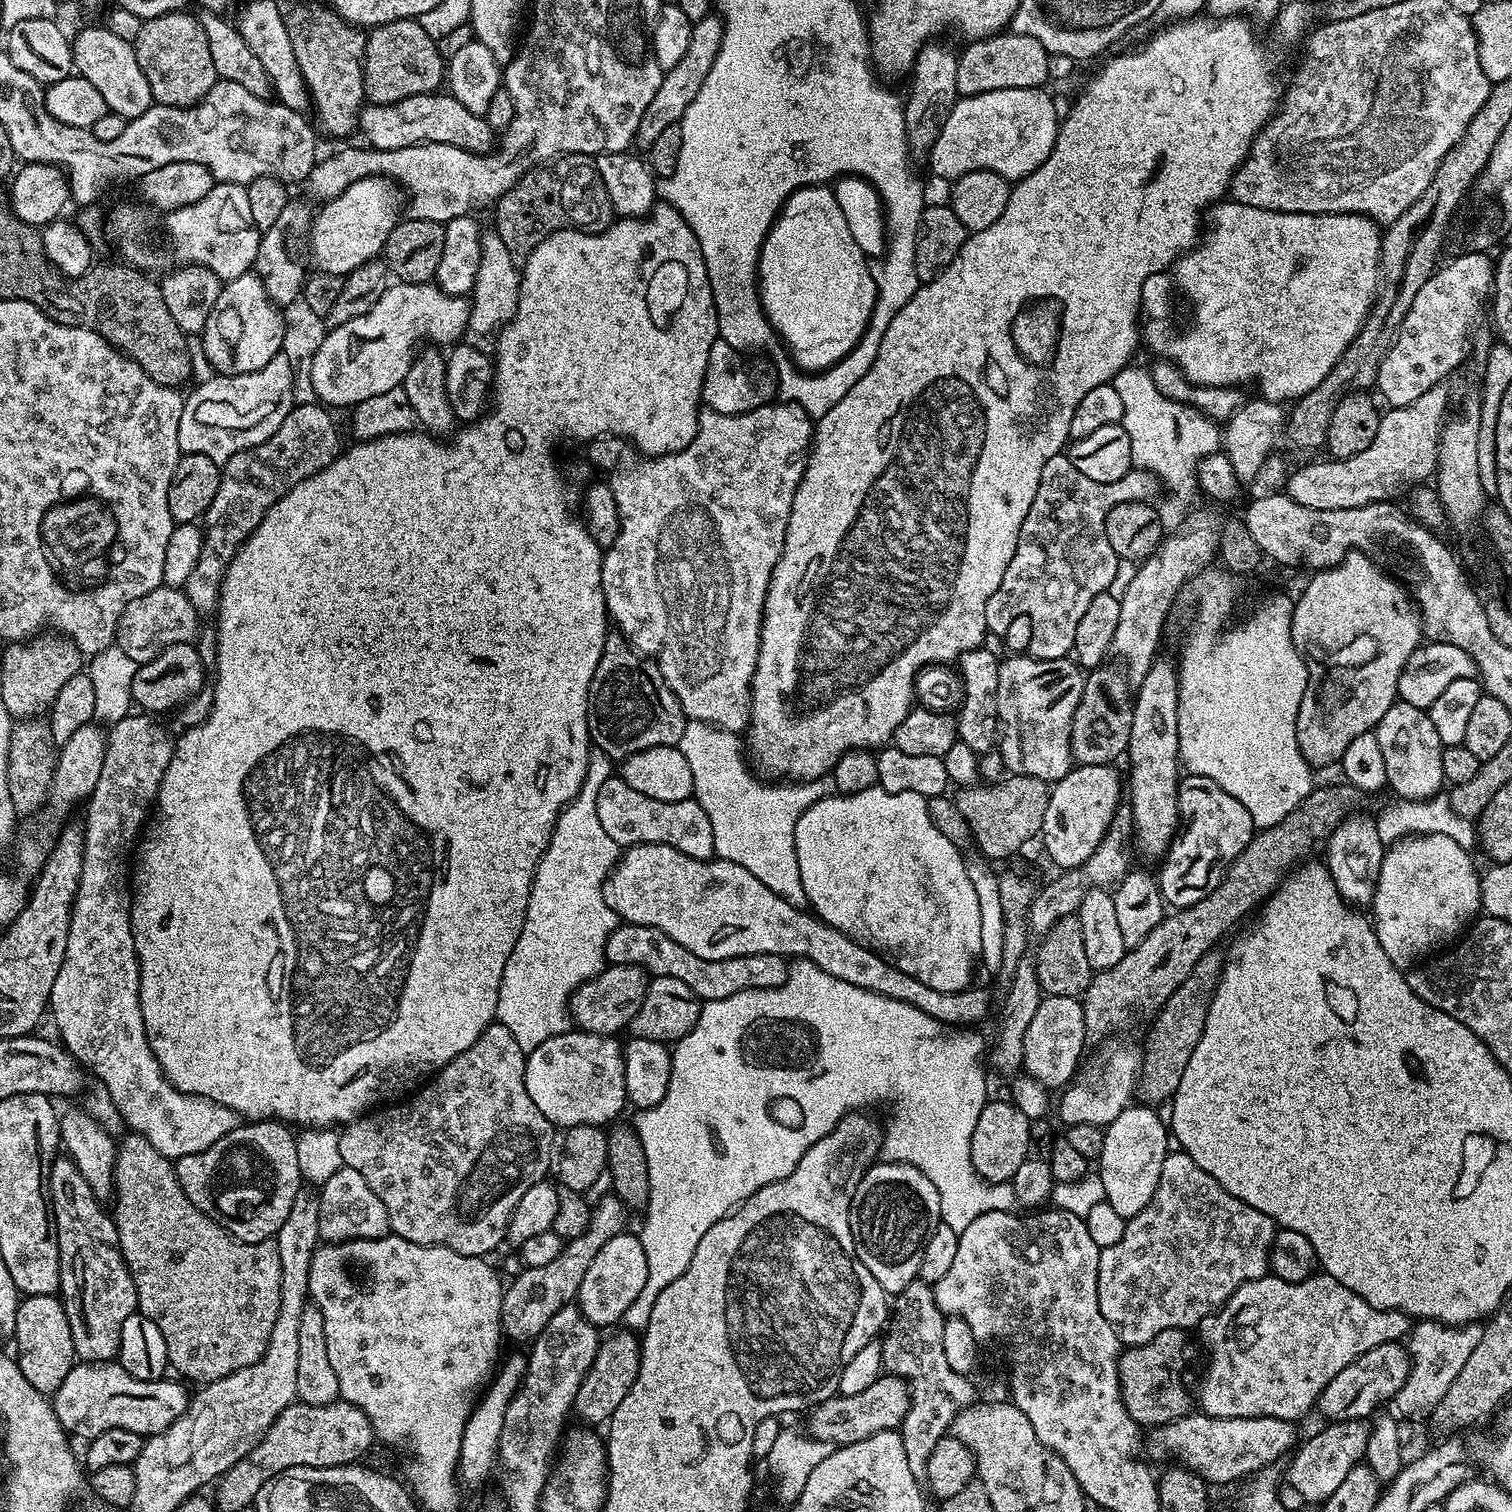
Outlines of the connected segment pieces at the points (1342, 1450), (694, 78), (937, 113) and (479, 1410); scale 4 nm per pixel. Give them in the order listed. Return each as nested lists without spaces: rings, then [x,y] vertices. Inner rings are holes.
[[[1338,1420],[1323,1426],[1325,1428],[1314,1433],[1305,1444],[1303,1441],[1287,1461],[1288,1484],[1296,1491],[1297,1498],[1308,1504],[1319,1505],[1328,1500],[1346,1479],[1346,1474],[1350,1474],[1352,1467],[1361,1463],[1366,1454],[1368,1420]]]
[[[710,14],[706,18],[695,21],[690,34],[690,46],[686,46],[686,54],[675,64],[674,70],[665,72],[662,78],[662,86],[654,93],[650,106],[646,106],[646,114],[642,114],[642,122],[638,122],[638,130],[634,141],[635,147],[647,150],[658,139],[658,134],[666,130],[666,126],[677,123],[684,117],[686,106],[694,102],[694,94],[702,90],[702,82],[706,74],[710,74],[710,66],[714,66],[714,58],[718,56],[718,50],[722,44],[724,33],[724,21],[719,15]]]
[[[929,42],[916,55],[916,62],[910,69],[912,89],[908,92],[908,100],[903,101],[906,118],[906,134],[908,135],[908,151],[913,157],[927,157],[934,146],[934,138],[942,128],[942,122],[950,114],[950,110],[958,99],[958,56],[940,42]]]
[[[521,1354],[510,1355],[501,1369],[497,1371],[495,1377],[487,1385],[488,1394],[484,1395],[482,1400],[478,1400],[475,1408],[469,1413],[467,1426],[464,1427],[462,1446],[459,1450],[459,1466],[457,1475],[459,1479],[468,1484],[480,1484],[495,1469],[501,1438],[502,1426],[505,1425],[506,1411],[508,1411],[510,1402],[513,1401],[514,1394],[520,1389],[521,1380],[528,1369],[528,1355]]]

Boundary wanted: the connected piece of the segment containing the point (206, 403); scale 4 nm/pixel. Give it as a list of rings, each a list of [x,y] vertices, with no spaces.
[[[281,354],[270,358],[262,370],[254,370],[250,374],[242,374],[235,378],[211,378],[205,384],[197,384],[192,393],[187,393],[182,410],[182,418],[178,418],[178,446],[181,453],[206,454],[215,464],[224,465],[230,457],[245,452],[259,444],[264,444],[282,426],[286,414],[294,407],[292,386],[294,383],[293,361]]]

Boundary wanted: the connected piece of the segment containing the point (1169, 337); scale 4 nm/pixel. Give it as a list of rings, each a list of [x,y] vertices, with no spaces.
[[[1225,198],[1207,209],[1206,227],[1196,247],[1179,256],[1167,270],[1152,272],[1150,278],[1146,278],[1140,299],[1143,347],[1148,347],[1153,352],[1153,357],[1177,364],[1182,374],[1186,374],[1186,378],[1195,384],[1227,388],[1253,384],[1260,391],[1257,393],[1263,399],[1295,402],[1301,396],[1310,394],[1310,390],[1314,390],[1314,386],[1318,386],[1318,382],[1322,382],[1322,378],[1326,378],[1326,374],[1334,370],[1334,362],[1342,358],[1346,346],[1354,342],[1362,322],[1368,317],[1380,283],[1381,239],[1382,232],[1375,220],[1353,212],[1323,212],[1322,214],[1271,212],[1262,210],[1258,206],[1240,204],[1236,200]]]

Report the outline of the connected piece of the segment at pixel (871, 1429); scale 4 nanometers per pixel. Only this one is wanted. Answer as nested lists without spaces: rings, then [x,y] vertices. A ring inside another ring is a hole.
[[[881,1374],[866,1390],[858,1394],[831,1396],[823,1400],[807,1413],[807,1435],[816,1440],[826,1442],[829,1446],[862,1442],[862,1438],[870,1438],[870,1434],[891,1432],[899,1429],[900,1423],[906,1418],[906,1410],[910,1406],[907,1379],[898,1376]]]

